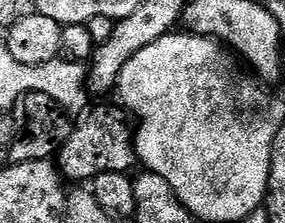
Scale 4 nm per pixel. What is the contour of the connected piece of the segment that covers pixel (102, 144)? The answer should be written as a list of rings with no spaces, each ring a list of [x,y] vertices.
[[[93,106],[87,112],[86,117],[81,118],[73,126],[68,139],[59,147],[58,170],[69,184],[84,185],[94,177],[98,177],[98,173],[110,173],[111,171],[128,173],[133,170],[132,166],[137,166],[138,156],[134,131],[131,126],[127,127],[127,123],[130,123],[129,116],[123,106],[115,106]]]

